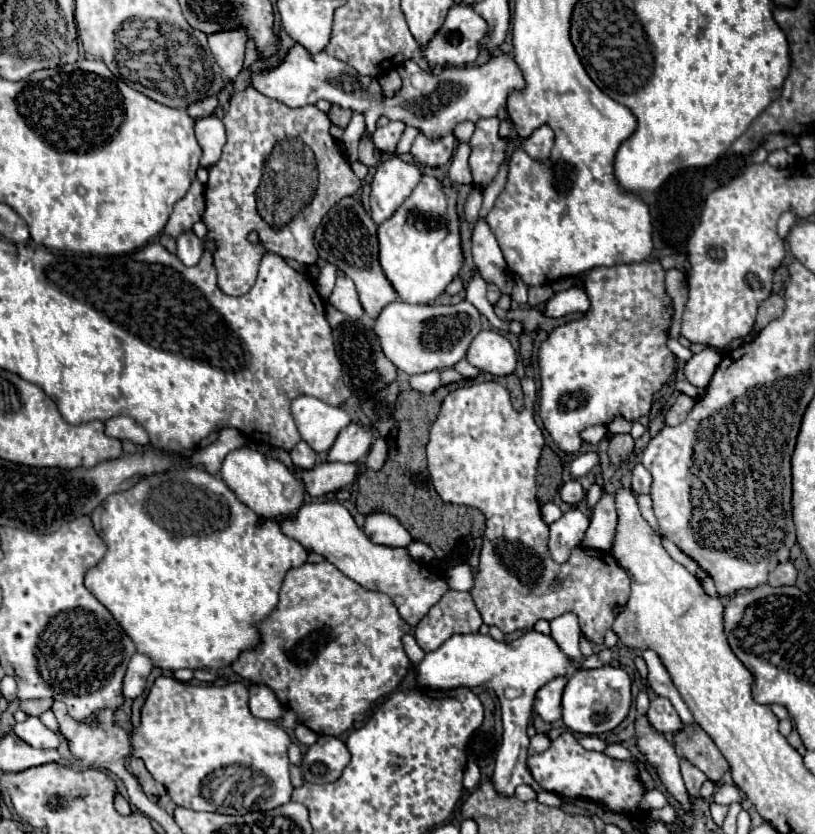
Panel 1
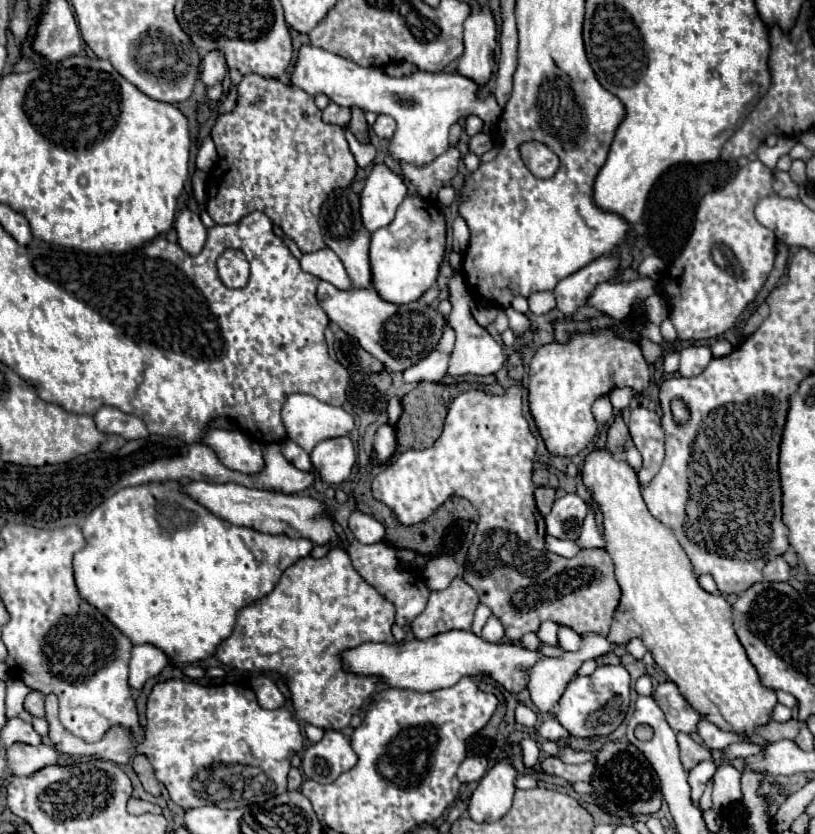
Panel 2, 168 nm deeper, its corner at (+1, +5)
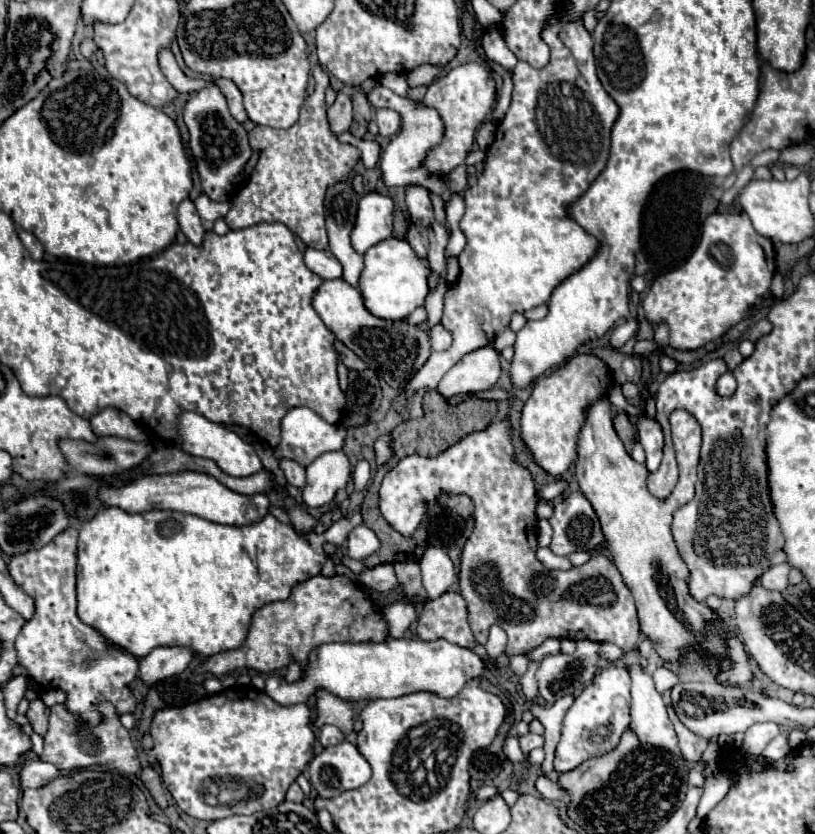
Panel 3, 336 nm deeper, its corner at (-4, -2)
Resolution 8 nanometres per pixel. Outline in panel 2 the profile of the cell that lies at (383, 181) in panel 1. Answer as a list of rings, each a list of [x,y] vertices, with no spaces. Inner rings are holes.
[[[385,164],[371,170],[361,192],[361,218],[365,230],[373,234],[375,230],[387,226],[407,196],[407,186],[401,176],[393,174]]]

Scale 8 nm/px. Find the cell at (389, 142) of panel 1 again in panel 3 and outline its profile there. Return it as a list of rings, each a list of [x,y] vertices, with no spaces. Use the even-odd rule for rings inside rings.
[[[378,109],[376,111],[376,123],[380,127],[382,137],[392,137],[400,127],[400,115],[392,109]]]

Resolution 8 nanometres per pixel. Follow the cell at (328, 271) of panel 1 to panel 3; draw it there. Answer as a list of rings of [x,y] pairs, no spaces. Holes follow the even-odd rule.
[[[342,279],[324,281],[314,299],[314,311],[326,323],[326,327],[348,347],[352,349],[368,367],[376,369],[376,373],[396,391],[404,389],[406,383],[414,377],[414,373],[428,361],[432,353],[430,331],[420,325],[410,325],[406,319],[390,321],[374,317],[366,307],[362,293],[350,287]]]

